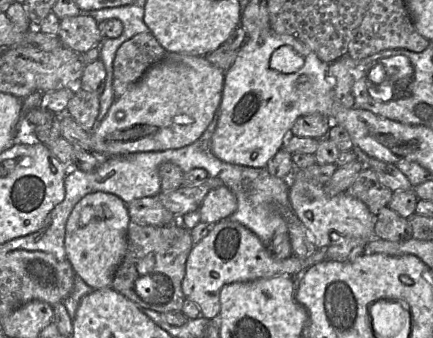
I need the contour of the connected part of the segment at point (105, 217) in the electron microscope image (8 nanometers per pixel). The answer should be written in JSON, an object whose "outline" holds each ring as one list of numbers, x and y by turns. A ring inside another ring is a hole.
{"outline":[[98,191,87,194,74,206,66,223,67,260,75,273,92,289,112,286,115,271,126,254,130,221,127,204,111,193]]}

